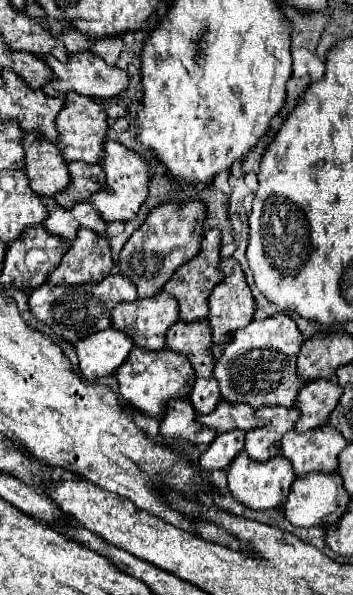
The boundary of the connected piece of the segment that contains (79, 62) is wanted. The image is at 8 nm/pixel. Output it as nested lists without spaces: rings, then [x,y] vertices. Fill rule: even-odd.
[[[80,53],[80,55],[70,55],[68,63],[58,63],[54,57],[44,57],[46,63],[54,69],[54,73],[58,75],[58,79],[54,83],[48,83],[48,87],[44,87],[42,91],[52,95],[52,97],[60,97],[66,99],[66,95],[72,93],[80,93],[80,95],[88,95],[94,99],[112,99],[122,95],[128,89],[128,73],[122,71],[120,67],[110,67],[106,65],[96,53]]]

